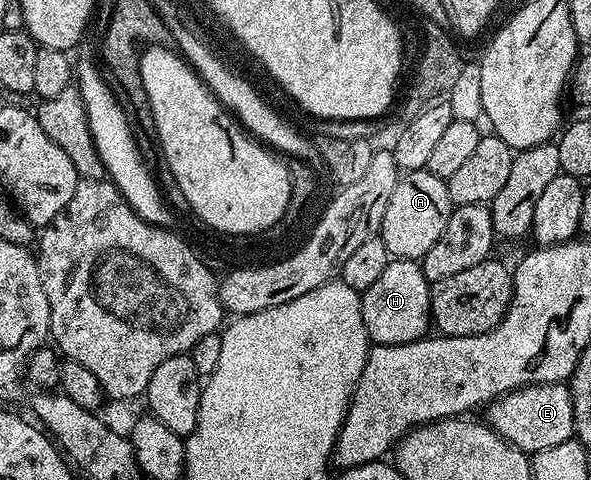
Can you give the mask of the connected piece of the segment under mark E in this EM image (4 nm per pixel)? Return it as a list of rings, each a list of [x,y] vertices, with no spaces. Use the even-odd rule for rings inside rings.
[[[566,384],[557,385],[524,385],[499,397],[486,406],[486,424],[491,426],[522,453],[534,455],[549,447],[557,447],[557,443],[565,443],[575,437],[573,423],[573,399],[571,390]]]

